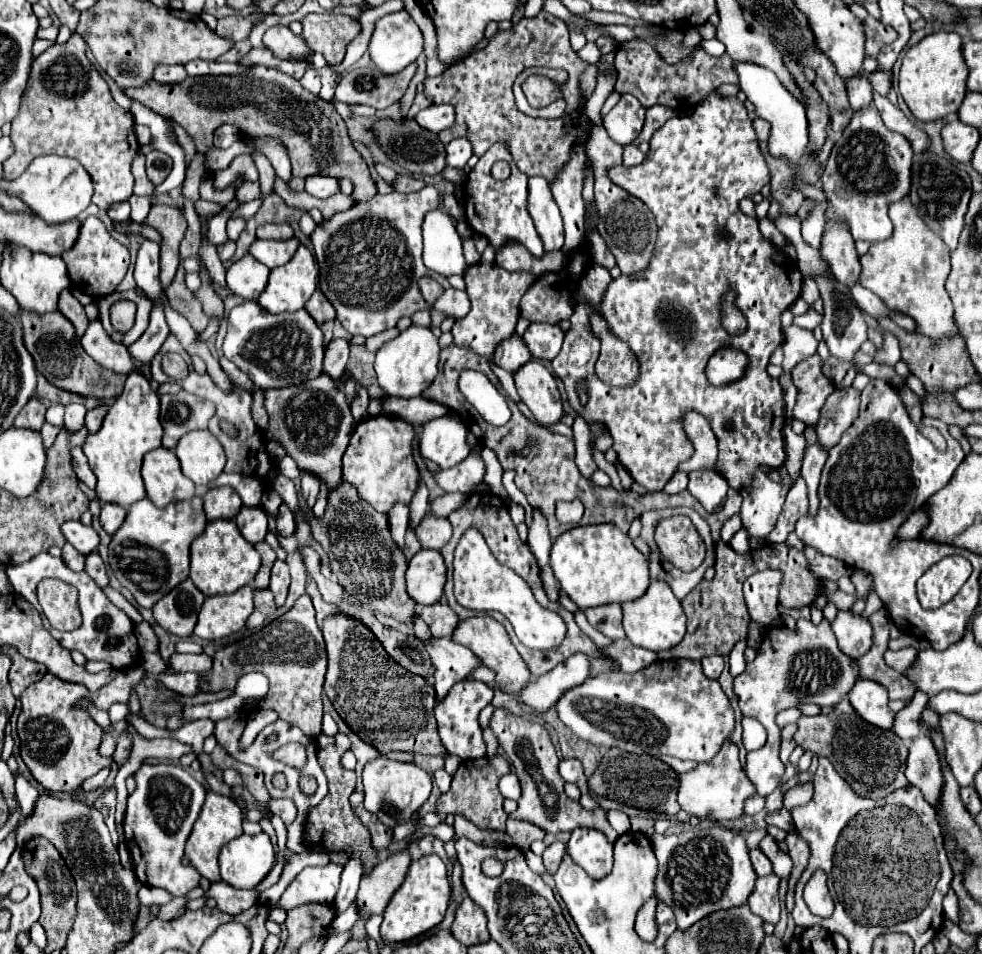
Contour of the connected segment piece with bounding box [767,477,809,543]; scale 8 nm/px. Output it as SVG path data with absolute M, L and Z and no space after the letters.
M799 477L795 485L789 489L787 501L783 505L783 513L773 529L773 533L767 537L767 543L783 543L789 533L795 531L795 523L799 517L803 517L809 511L809 499L807 499L807 489L805 481Z

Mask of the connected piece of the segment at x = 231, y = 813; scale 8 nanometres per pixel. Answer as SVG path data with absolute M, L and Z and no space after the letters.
M207 791L207 799L205 799L205 805L203 805L203 811L201 811L199 819L195 821L193 833L191 833L189 841L187 841L185 857L211 883L221 881L221 875L219 875L219 851L221 851L223 845L233 841L237 835L243 835L241 823L243 823L243 811L231 797Z

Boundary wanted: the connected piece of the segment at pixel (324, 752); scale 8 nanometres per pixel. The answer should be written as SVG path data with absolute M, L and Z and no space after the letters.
M343 733L335 735L333 745L327 745L319 749L319 765L325 771L325 777L329 781L329 793L327 797L309 811L307 817L307 847L311 851L319 853L331 853L331 851L347 851L351 855L361 853L365 861L365 875L371 873L371 869L377 865L377 853L373 851L373 845L369 841L367 829L361 825L361 821L355 817L351 805L349 805L349 795L355 789L355 771L347 771L341 767L341 755L349 749L349 737Z

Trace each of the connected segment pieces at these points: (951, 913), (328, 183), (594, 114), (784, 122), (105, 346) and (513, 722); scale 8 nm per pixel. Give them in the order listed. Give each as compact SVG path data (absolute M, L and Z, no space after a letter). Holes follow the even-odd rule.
M949 891L943 899L943 911L945 911L945 917L953 923L959 923L959 909L957 909L957 895L953 891Z
M313 175L305 179L305 191L311 193L317 199L327 199L339 191L339 183L333 177L323 177L323 175Z
M601 65L597 74L597 85L586 103L586 115L594 124L603 127L601 108L614 90L617 80L617 70L614 67Z
M739 61L735 63L735 73L739 77L739 87L747 95L747 99L755 107L755 115L759 119L769 121L771 133L769 133L769 153L773 157L783 157L787 163L799 171L807 143L809 143L809 131L807 131L807 117L805 117L805 107L781 85L777 75L761 65L753 65L749 61Z
M93 319L89 321L85 335L81 337L81 345L87 351L87 355L91 355L99 365L103 365L105 369L117 371L117 373L133 373L139 371L141 375L145 375L147 379L151 379L151 369L149 363L143 363L137 367L135 359L131 357L129 349L121 343L115 343L103 329L101 321Z
M495 709L491 717L491 731L499 739L499 745L505 749L509 755L515 775L519 777L521 783L521 797L517 801L517 811L511 813L511 819L521 819L521 821L531 821L537 827L545 829L547 833L561 833L561 831L573 831L577 827L591 827L597 831L603 831L611 843L615 843L617 833L607 821L605 811L587 811L579 803L571 801L565 791L563 791L563 777L559 775L559 759L555 755L555 749L551 745L551 739L547 735L547 729L539 723L531 723L527 719L515 717L505 709ZM543 779L551 787L543 787Z

